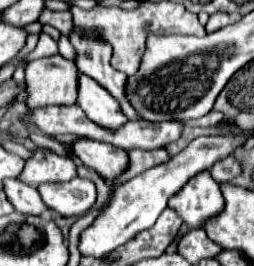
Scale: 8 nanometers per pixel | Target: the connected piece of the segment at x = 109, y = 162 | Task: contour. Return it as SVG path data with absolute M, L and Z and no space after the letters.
M83 138L73 144L73 150L87 168L93 168L99 176L103 176L109 182L121 176L123 170L127 170L129 166L127 152L113 144Z

